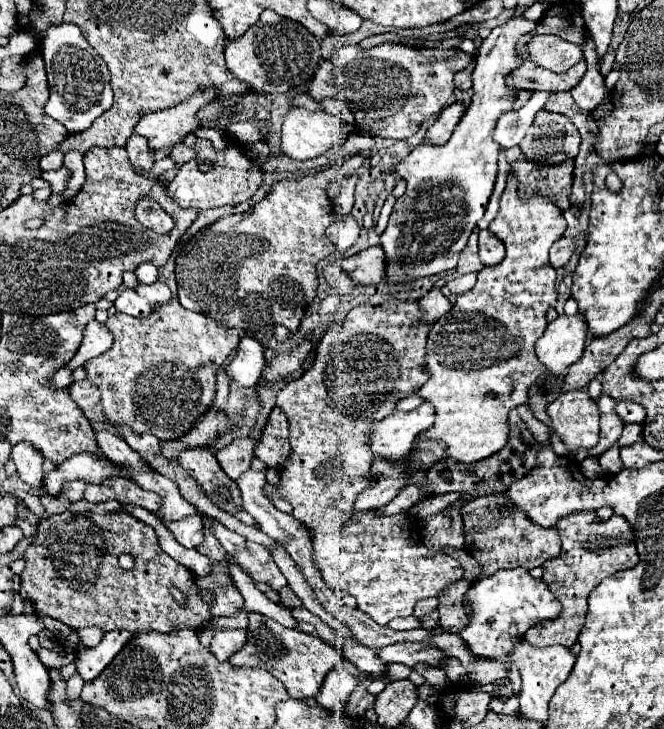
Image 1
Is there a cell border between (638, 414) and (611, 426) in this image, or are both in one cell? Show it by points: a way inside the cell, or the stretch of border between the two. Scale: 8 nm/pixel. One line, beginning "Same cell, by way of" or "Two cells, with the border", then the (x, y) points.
Two cells, with the border (618, 400), (615, 409), (618, 413), (618, 416), (620, 416), (622, 422), (624, 422), (625, 425)

